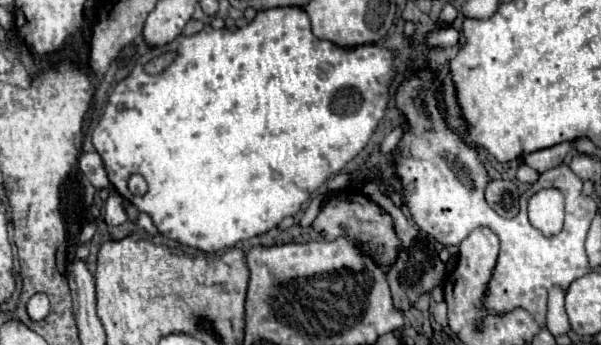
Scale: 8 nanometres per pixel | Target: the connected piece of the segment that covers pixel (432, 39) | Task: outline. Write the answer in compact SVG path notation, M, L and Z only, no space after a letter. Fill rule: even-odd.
M450 26L450 28L440 28L438 32L432 32L426 38L428 38L430 46L454 46L454 44L458 44L458 36L460 36L458 30L454 30Z

